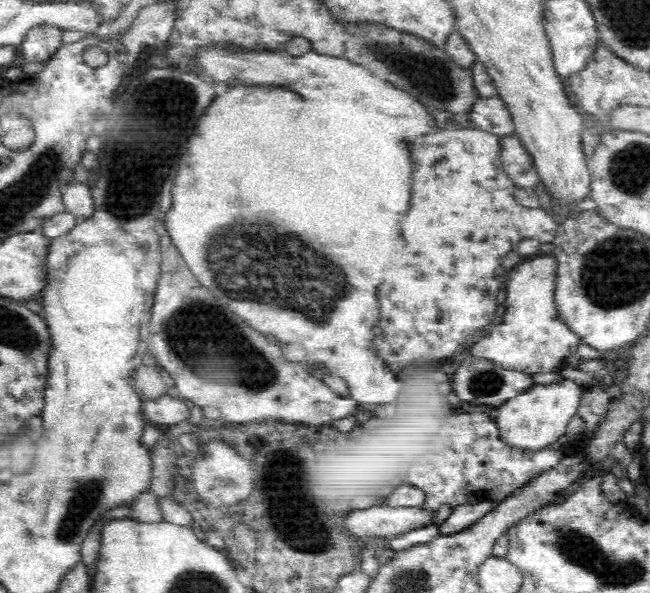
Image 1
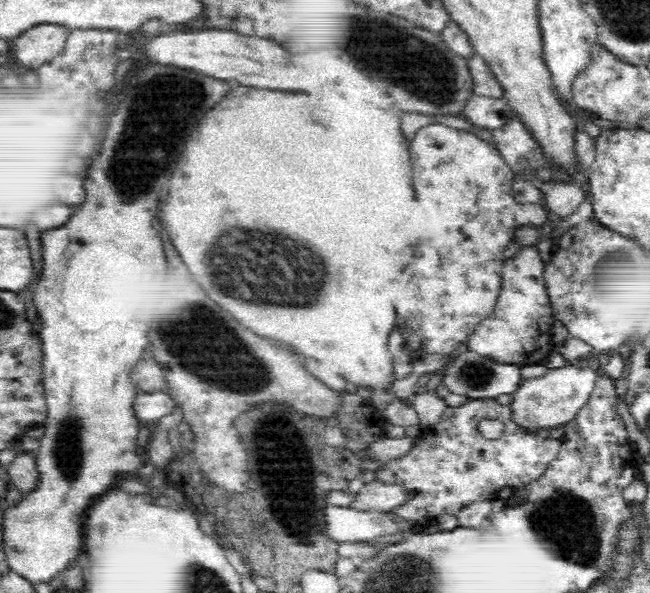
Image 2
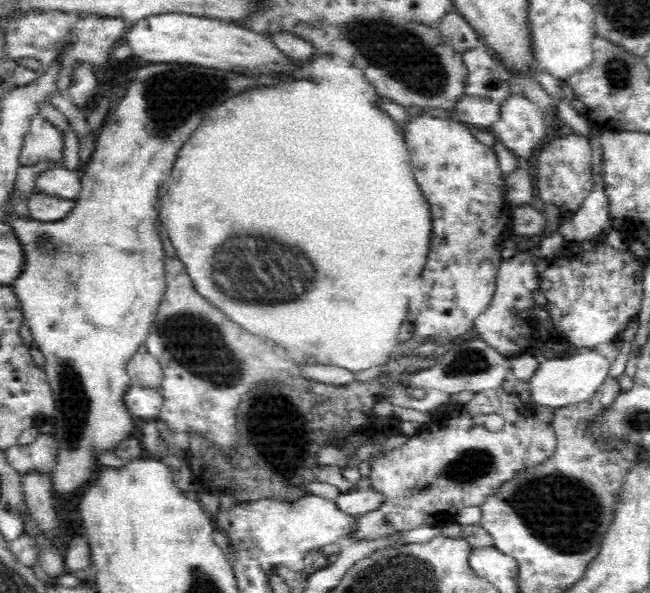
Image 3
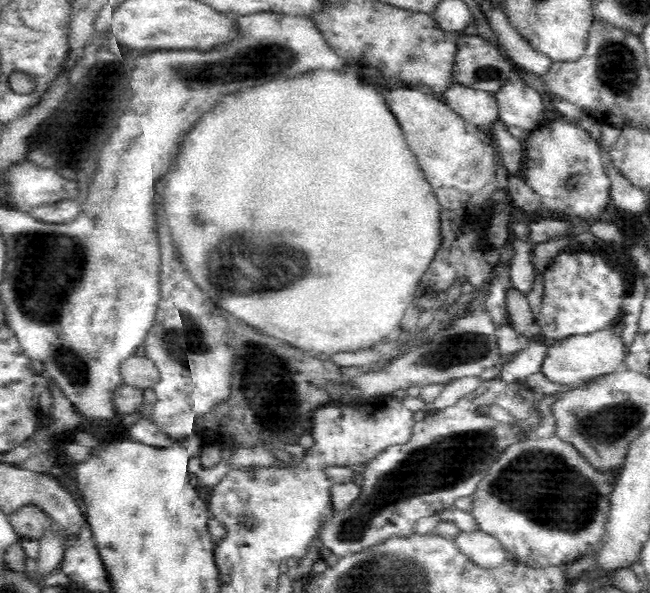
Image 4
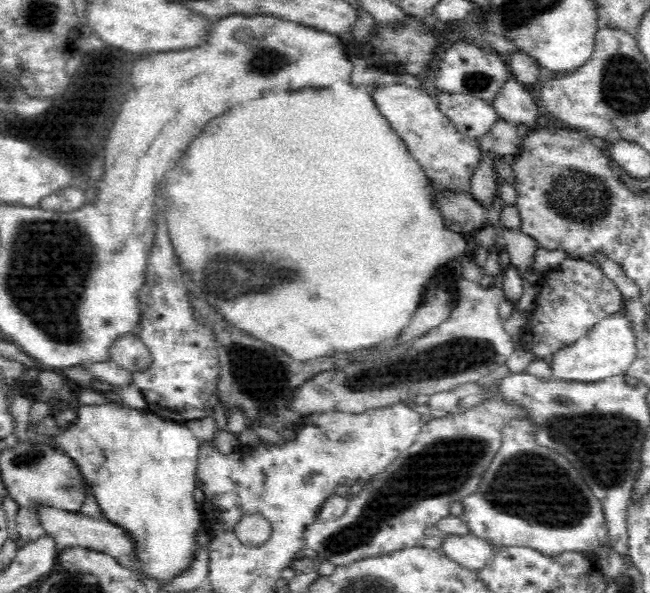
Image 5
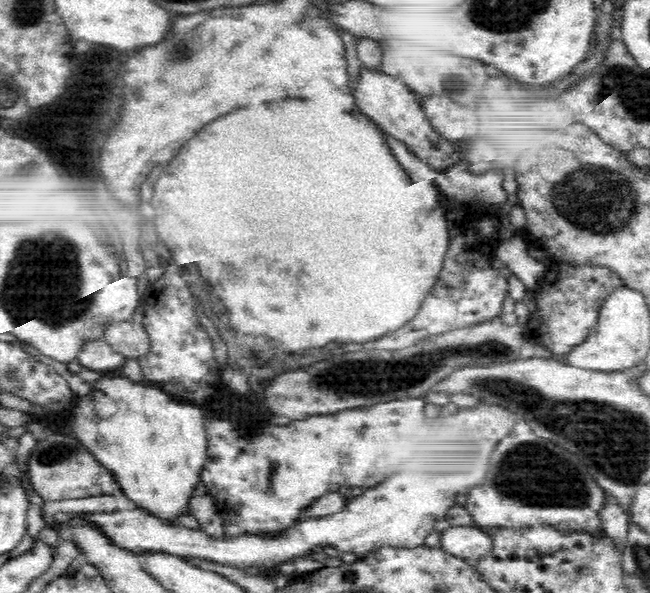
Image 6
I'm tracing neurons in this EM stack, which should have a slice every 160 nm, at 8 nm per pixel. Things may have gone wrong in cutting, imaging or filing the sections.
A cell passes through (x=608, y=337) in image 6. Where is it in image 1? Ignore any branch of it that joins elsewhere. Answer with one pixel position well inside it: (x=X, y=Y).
(x=531, y=423)

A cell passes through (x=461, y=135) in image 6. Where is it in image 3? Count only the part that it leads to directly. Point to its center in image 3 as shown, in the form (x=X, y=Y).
(x=476, y=112)

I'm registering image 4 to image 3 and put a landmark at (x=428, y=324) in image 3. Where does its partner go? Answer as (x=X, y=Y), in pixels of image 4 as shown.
(x=427, y=315)

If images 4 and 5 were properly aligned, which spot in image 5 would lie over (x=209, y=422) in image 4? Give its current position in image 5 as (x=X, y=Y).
(x=210, y=431)

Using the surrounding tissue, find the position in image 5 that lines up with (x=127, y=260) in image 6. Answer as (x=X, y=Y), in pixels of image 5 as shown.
(x=137, y=256)

